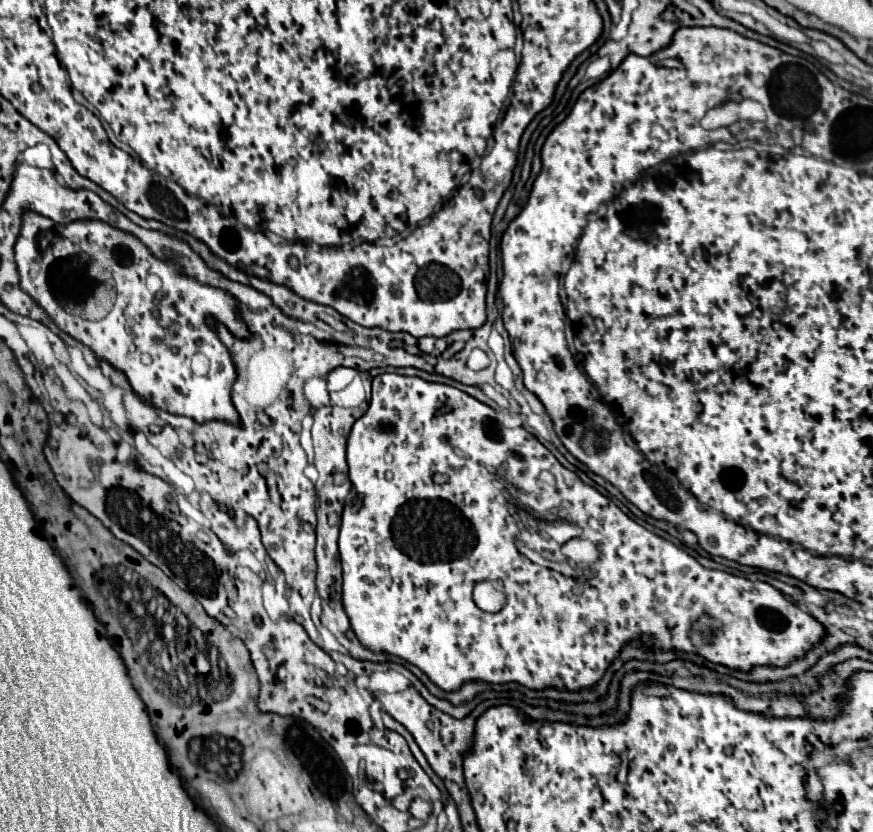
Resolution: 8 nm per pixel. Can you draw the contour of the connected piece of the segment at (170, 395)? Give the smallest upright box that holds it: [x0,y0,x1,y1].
[15,212,249,422]

